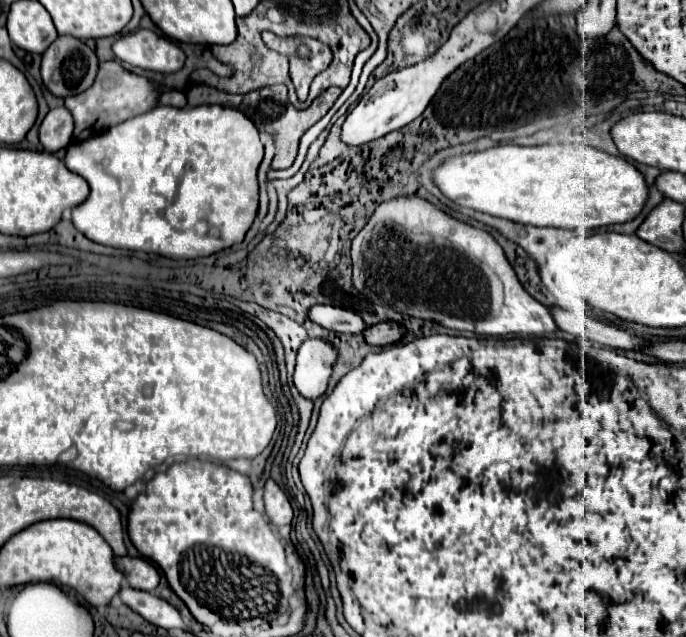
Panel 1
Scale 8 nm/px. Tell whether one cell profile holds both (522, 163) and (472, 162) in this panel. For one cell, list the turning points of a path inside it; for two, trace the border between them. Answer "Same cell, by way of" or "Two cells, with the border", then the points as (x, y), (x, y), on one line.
Same cell, by way of (497, 168)

